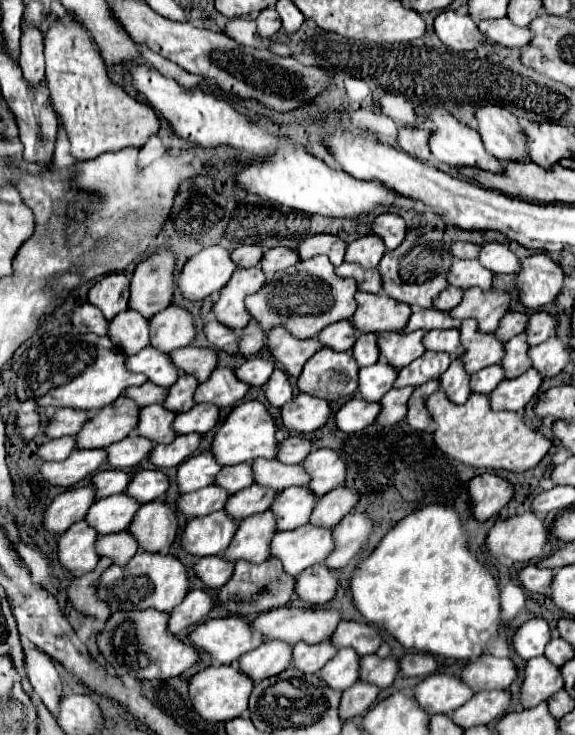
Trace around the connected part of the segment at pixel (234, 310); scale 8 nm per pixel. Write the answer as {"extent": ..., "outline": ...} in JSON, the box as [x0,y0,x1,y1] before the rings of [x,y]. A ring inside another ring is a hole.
{"extent":[213,267,265,331],"outline":[[[259,267],[235,269],[233,277],[221,289],[219,299],[213,305],[213,313],[215,313],[217,321],[233,331],[243,329],[251,319],[247,315],[243,299],[247,295],[259,291],[259,287],[263,287],[263,283],[265,283],[265,275],[263,275],[263,271],[259,271]]]}

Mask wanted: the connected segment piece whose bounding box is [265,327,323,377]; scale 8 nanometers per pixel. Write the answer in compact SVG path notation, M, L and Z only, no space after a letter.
M275 327L267 331L265 347L287 375L299 377L305 361L323 345L317 339L295 339L289 331L283 331L283 327Z

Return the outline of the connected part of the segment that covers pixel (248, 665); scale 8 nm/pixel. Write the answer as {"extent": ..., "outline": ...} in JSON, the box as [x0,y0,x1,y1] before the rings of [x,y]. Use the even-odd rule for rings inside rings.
{"extent":[239,641,293,683],"outline":[[[263,641],[257,649],[239,657],[239,671],[245,673],[255,683],[259,679],[267,679],[285,671],[291,663],[293,647],[279,641]]]}

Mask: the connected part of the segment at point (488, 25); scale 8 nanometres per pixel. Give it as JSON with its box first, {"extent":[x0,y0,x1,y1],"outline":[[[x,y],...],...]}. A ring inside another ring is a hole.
{"extent":[479,17,531,47],"outline":[[[507,17],[481,21],[479,31],[487,37],[487,41],[497,43],[501,47],[527,47],[527,43],[531,41],[529,29],[515,27]]]}

